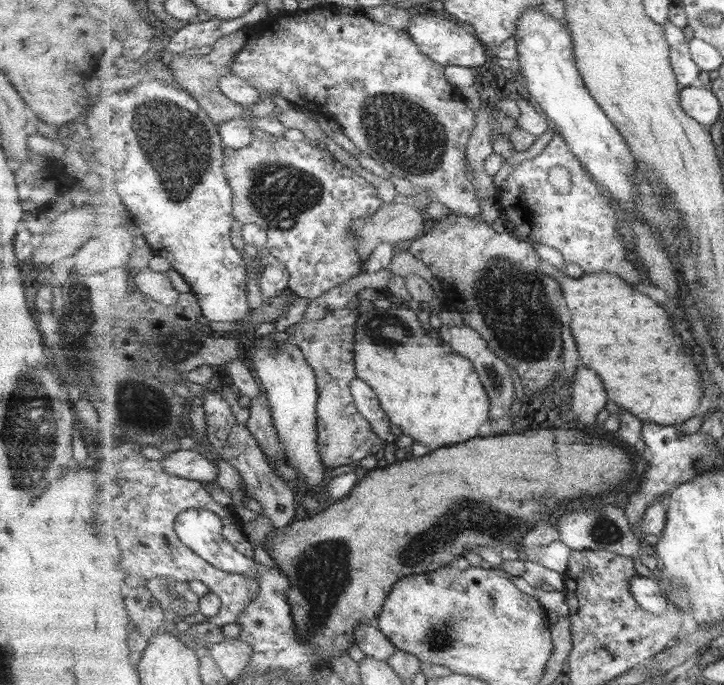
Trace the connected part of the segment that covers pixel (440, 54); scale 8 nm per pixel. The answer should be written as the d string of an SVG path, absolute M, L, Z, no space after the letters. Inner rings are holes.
M413 12L407 24L406 31L420 45L421 52L432 57L439 64L445 66L462 66L463 68L483 67L492 55L489 48L480 38L475 38L469 34L465 28L460 26L460 22L452 17L438 12Z

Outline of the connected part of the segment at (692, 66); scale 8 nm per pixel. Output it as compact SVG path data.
M668 22L664 31L671 48L672 65L680 87L694 87L698 85L700 66L694 61L690 51L690 41L683 35L680 27Z

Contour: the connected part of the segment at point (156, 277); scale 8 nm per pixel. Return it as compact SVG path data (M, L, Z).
M151 268L136 271L134 282L141 292L145 292L151 299L165 306L177 305L179 302L179 290L171 284L169 276L163 272L153 272Z

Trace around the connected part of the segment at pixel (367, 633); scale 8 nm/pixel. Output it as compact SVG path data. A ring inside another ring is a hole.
M375 623L361 624L356 629L355 636L358 648L366 655L375 660L388 660L398 651L393 641L381 632Z

